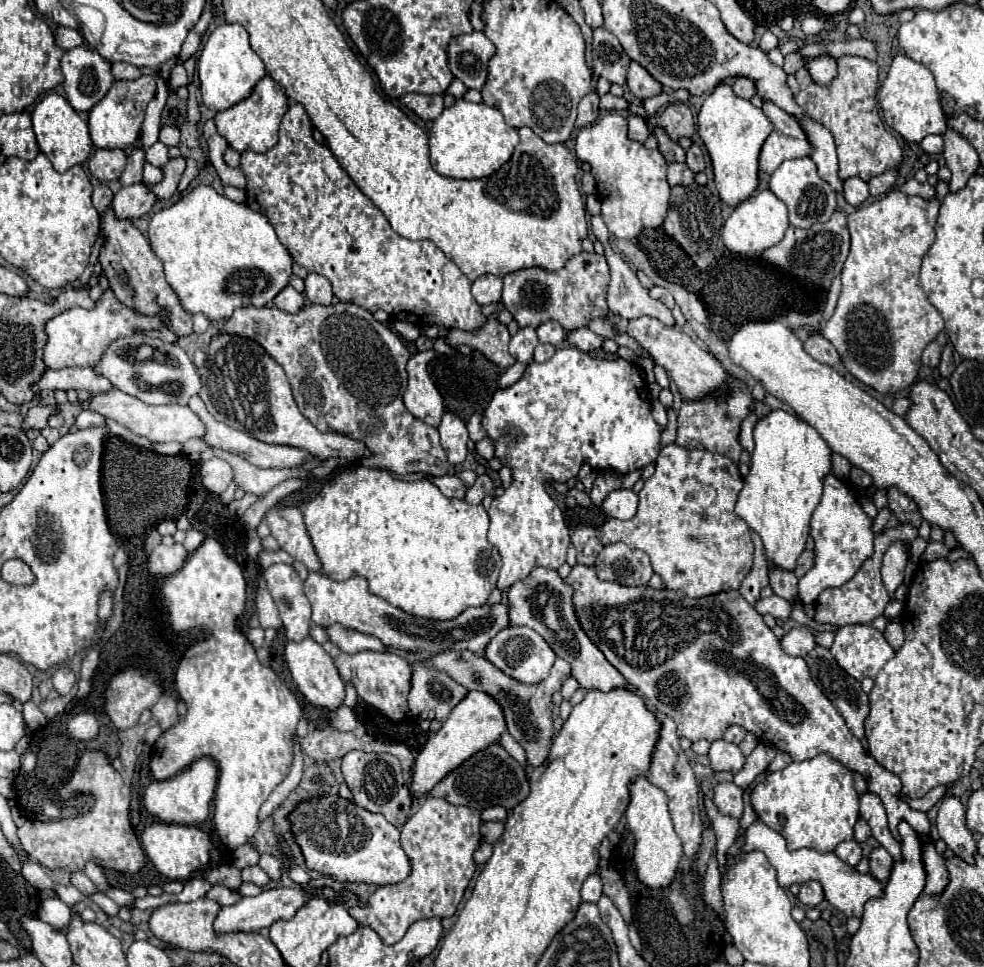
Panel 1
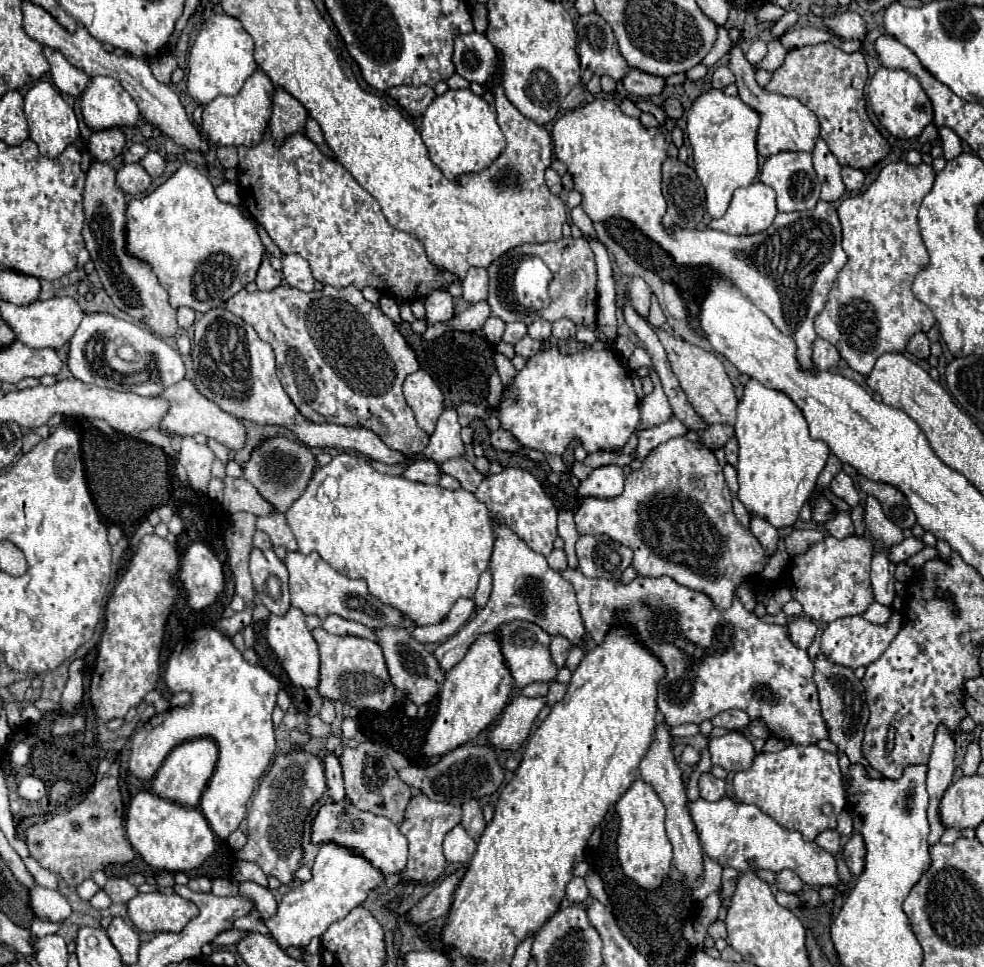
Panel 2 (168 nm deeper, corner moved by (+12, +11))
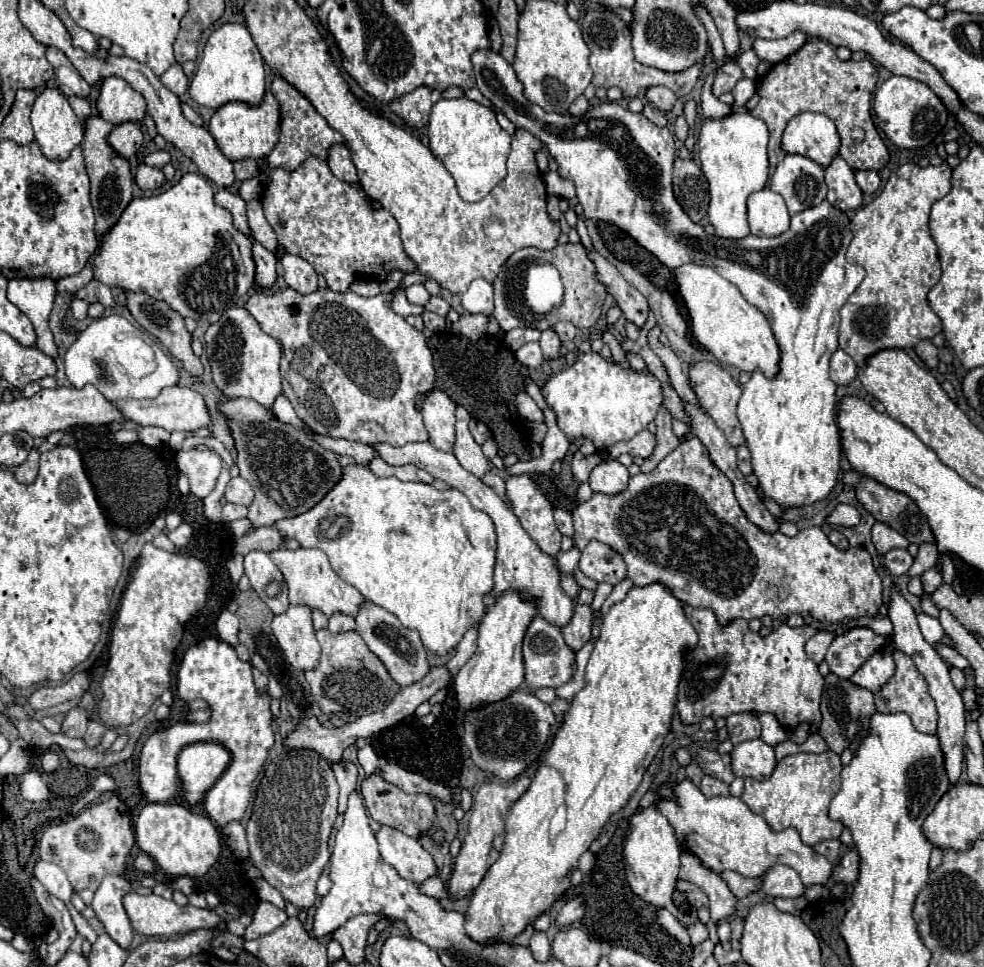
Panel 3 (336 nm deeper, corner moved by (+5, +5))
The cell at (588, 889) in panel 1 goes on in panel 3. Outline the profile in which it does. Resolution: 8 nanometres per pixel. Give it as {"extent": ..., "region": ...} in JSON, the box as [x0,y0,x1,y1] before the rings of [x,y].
{"extent":[557,895,585,927],"region":[[[577,895],[577,897],[569,899],[569,901],[563,905],[563,909],[559,911],[557,923],[559,923],[561,927],[567,927],[567,925],[579,921],[579,919],[583,917],[583,913],[585,913],[585,901],[583,901],[581,895]]]}

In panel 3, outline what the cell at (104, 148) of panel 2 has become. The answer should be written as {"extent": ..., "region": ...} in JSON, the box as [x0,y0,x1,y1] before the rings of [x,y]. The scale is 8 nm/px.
{"extent":[107,123,143,159],"region":[[[121,123],[113,127],[107,141],[117,155],[129,159],[141,147],[143,133],[139,129],[139,123]]]}

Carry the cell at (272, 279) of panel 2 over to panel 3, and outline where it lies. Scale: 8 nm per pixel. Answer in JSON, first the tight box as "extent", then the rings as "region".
{"extent":[253,241,277,287],"region":[[[253,241],[253,259],[255,259],[255,265],[257,265],[255,281],[261,287],[273,287],[273,283],[277,279],[277,275],[275,275],[277,257],[271,251],[267,251],[261,243]]]}

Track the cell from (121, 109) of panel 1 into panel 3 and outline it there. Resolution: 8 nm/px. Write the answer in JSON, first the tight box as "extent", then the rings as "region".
{"extent":[97,77,145,125],"region":[[[107,77],[101,85],[97,111],[105,121],[113,125],[121,125],[127,121],[139,123],[145,117],[145,99],[123,79]]]}

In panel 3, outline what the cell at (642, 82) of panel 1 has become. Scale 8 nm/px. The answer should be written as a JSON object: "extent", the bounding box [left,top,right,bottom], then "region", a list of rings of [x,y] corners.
{"extent":[645,85,677,111],"region":[[[661,85],[649,87],[649,89],[645,91],[645,97],[647,97],[649,103],[653,103],[657,109],[663,109],[663,111],[671,111],[673,105],[675,105],[675,99],[677,99],[671,89],[665,89],[665,87],[661,87]]]}

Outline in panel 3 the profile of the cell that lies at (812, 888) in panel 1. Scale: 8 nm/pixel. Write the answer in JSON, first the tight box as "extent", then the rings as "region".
{"extent":[763,865,805,897],"region":[[[773,865],[767,875],[763,875],[763,887],[771,897],[801,897],[805,893],[805,885],[801,883],[799,875],[787,865]]]}

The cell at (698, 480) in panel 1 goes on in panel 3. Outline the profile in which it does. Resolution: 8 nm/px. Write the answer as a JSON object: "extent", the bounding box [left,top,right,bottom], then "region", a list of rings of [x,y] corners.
{"extent":[573,437,883,625],"region":[[[691,437],[691,439],[687,439],[685,443],[681,443],[675,451],[671,451],[657,467],[655,467],[655,471],[651,471],[651,473],[639,473],[639,475],[635,475],[635,477],[631,477],[629,479],[629,487],[623,491],[623,493],[617,493],[617,495],[603,495],[603,493],[593,493],[593,497],[589,499],[589,501],[585,501],[585,503],[581,503],[575,511],[573,511],[573,527],[575,527],[575,535],[573,535],[573,541],[575,541],[575,545],[577,545],[577,549],[585,549],[587,547],[587,543],[591,541],[591,539],[597,539],[597,541],[601,541],[601,543],[607,543],[609,547],[613,547],[617,553],[621,553],[623,555],[623,559],[625,559],[625,563],[627,563],[627,577],[637,585],[637,587],[645,587],[645,585],[651,585],[651,583],[661,583],[661,585],[665,585],[667,589],[669,589],[669,593],[673,593],[679,601],[683,601],[683,603],[687,603],[687,605],[693,605],[693,607],[707,607],[707,609],[713,609],[715,611],[715,615],[717,615],[717,621],[719,623],[727,623],[727,621],[731,621],[731,619],[747,619],[747,621],[751,621],[751,619],[755,619],[755,617],[763,617],[763,615],[769,615],[769,617],[773,617],[773,619],[777,619],[777,617],[783,617],[783,619],[787,619],[787,615],[789,613],[799,613],[799,615],[813,615],[819,623],[823,623],[823,625],[833,625],[833,623],[841,623],[841,621],[845,621],[845,619],[851,619],[851,621],[857,621],[857,619],[861,619],[861,617],[875,617],[877,615],[877,611],[879,611],[879,607],[883,605],[883,587],[881,587],[881,577],[877,575],[877,571],[875,571],[875,567],[873,567],[873,561],[871,561],[871,555],[869,555],[869,551],[865,551],[863,547],[849,547],[849,549],[845,549],[845,551],[841,551],[841,549],[837,549],[835,545],[831,545],[829,543],[829,539],[827,539],[827,535],[821,531],[821,527],[809,527],[809,529],[801,529],[795,537],[785,537],[783,533],[773,533],[773,535],[769,535],[769,533],[763,533],[757,525],[753,525],[747,517],[745,517],[745,513],[743,513],[743,509],[739,507],[739,503],[737,503],[737,499],[735,499],[735,493],[733,493],[733,483],[725,477],[725,473],[721,473],[715,465],[713,465],[713,461],[711,461],[711,457],[709,457],[709,453],[707,453],[707,449],[705,449],[705,445],[697,439],[697,437]]]}

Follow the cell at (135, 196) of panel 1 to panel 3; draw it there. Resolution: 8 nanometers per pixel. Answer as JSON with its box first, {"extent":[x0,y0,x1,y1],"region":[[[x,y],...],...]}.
{"extent":[135,165,165,191],"region":[[[139,165],[135,171],[135,183],[141,191],[155,191],[157,187],[161,187],[165,181],[163,171],[157,167],[149,167],[149,165]]]}

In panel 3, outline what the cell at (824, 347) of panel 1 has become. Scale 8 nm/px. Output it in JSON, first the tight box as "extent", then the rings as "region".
{"extent":[829,349,857,385],"region":[[[837,349],[831,355],[829,373],[831,373],[831,379],[833,379],[835,385],[849,385],[855,379],[855,375],[857,375],[857,365],[843,349]]]}

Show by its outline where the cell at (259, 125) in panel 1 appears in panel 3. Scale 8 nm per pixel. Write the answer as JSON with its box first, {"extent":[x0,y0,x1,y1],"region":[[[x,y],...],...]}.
{"extent":[209,89,279,161],"region":[[[269,89],[265,91],[265,97],[259,105],[247,105],[237,101],[225,103],[213,113],[209,121],[209,133],[229,161],[267,157],[279,139],[279,103]]]}

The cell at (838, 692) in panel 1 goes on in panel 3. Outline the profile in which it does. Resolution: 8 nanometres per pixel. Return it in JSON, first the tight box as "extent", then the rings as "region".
{"extent":[819,673,875,753],"region":[[[829,673],[825,677],[821,713],[823,713],[823,721],[819,735],[827,741],[829,749],[833,753],[843,753],[845,749],[855,753],[861,741],[869,735],[869,717],[875,713],[873,693],[869,693],[869,689],[861,689],[859,685],[853,685],[849,679],[839,679],[835,673]]]}

